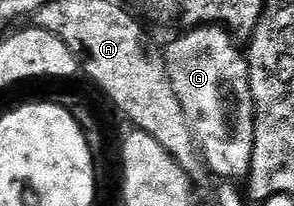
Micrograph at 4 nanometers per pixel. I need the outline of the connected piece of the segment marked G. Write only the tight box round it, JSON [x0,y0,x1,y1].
[165,26,255,180]

